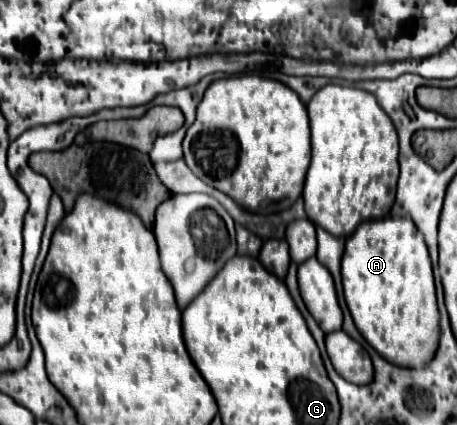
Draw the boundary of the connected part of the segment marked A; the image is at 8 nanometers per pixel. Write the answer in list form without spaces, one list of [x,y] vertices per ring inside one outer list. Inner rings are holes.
[[[408,218],[366,220],[346,238],[342,286],[348,310],[366,342],[396,366],[422,368],[438,348],[438,306],[424,236]]]

